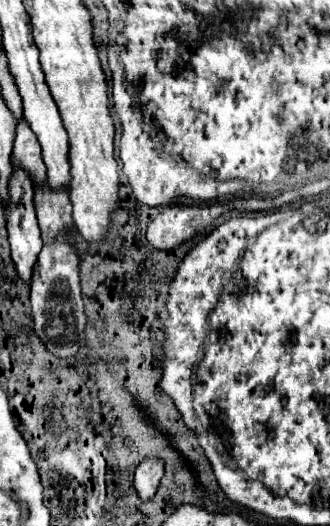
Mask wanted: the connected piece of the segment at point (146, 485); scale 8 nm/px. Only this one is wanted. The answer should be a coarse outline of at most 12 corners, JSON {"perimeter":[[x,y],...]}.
{"perimeter":[[146,458],[136,466],[134,490],[140,500],[156,494],[164,464]]}

